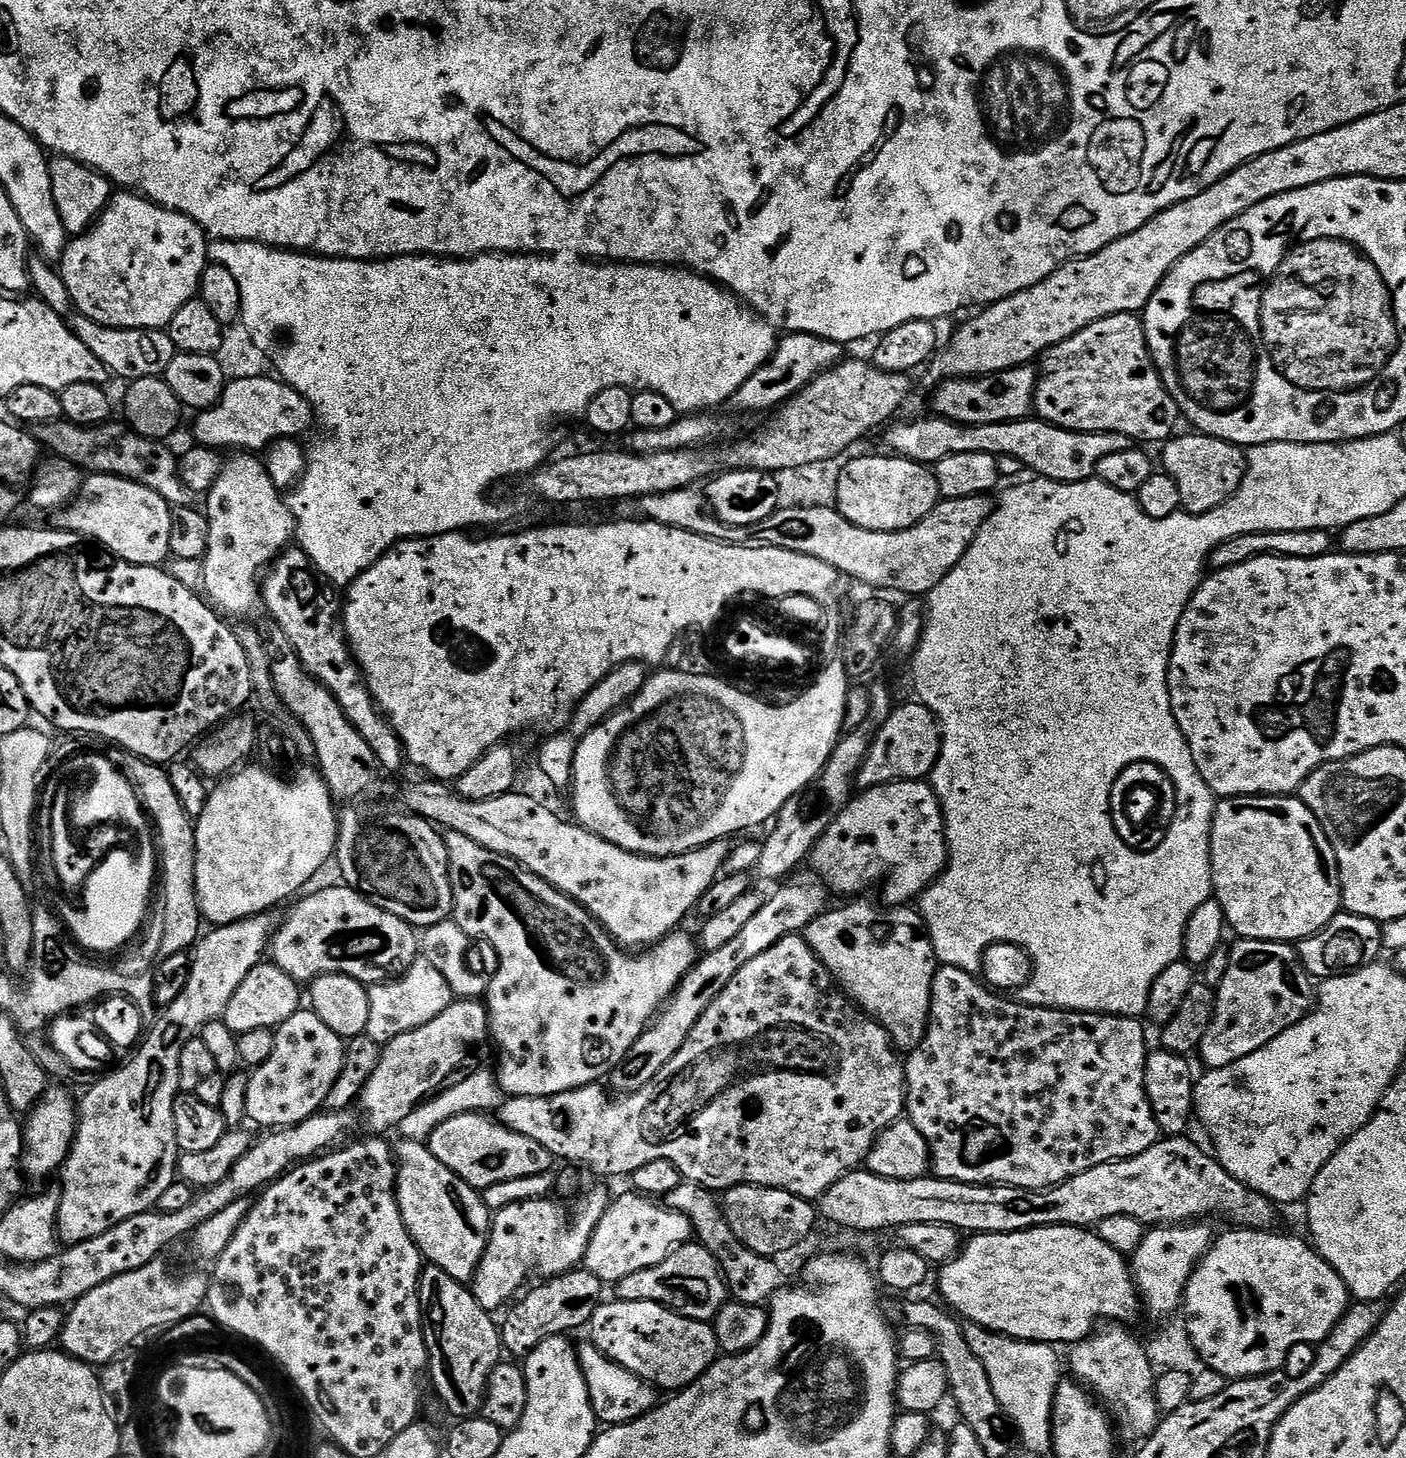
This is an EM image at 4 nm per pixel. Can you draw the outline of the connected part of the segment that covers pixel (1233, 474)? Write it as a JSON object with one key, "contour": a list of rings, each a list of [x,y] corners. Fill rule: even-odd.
{"contour":[[[1173,435],[1172,439],[1163,445],[1163,471],[1174,478],[1178,486],[1180,507],[1192,516],[1206,514],[1218,506],[1222,506],[1238,490],[1248,468],[1246,452],[1241,445],[1231,444],[1229,440],[1214,438],[1213,436]]]}

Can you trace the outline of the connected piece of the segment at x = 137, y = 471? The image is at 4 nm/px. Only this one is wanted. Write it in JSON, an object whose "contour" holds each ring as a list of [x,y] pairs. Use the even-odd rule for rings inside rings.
{"contour":[[[66,419],[55,420],[52,424],[35,425],[34,435],[45,449],[48,448],[53,457],[69,460],[88,474],[110,474],[121,476],[127,480],[146,486],[146,490],[154,490],[166,502],[173,506],[188,506],[193,503],[193,493],[180,477],[180,461],[177,453],[164,448],[163,443],[147,440],[137,432],[133,432],[127,423],[109,422],[96,424],[87,428],[81,424],[72,424]]]}

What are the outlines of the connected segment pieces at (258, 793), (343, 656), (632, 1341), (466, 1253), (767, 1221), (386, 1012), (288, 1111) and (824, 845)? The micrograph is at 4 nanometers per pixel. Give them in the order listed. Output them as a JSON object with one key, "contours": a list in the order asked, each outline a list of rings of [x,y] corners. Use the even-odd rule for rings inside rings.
{"contours":[[[[304,766],[300,773],[293,780],[283,780],[264,768],[241,767],[239,770],[223,777],[217,788],[213,787],[208,794],[206,810],[194,822],[196,830],[196,897],[200,907],[200,915],[209,925],[219,926],[222,924],[233,924],[239,920],[245,920],[251,916],[257,916],[260,912],[272,912],[275,904],[283,900],[291,901],[299,888],[307,889],[312,875],[323,866],[324,863],[333,859],[336,850],[336,834],[338,831],[338,808],[332,799],[332,791],[328,789],[328,783],[320,775],[319,771],[312,766]]],[[[289,546],[271,561],[262,580],[262,604],[276,619],[282,635],[288,639],[287,646],[300,660],[304,671],[316,677],[321,686],[330,690],[342,706],[346,718],[356,727],[358,734],[366,738],[370,750],[374,750],[376,763],[381,769],[396,772],[405,767],[404,744],[392,728],[387,716],[376,706],[364,682],[364,674],[357,666],[348,646],[344,632],[342,600],[336,597],[337,589],[312,564],[312,559],[299,546]]],[[[619,1298],[613,1301],[613,1304],[601,1302],[596,1307],[590,1325],[591,1343],[595,1344],[597,1350],[607,1360],[612,1360],[618,1366],[630,1370],[657,1389],[672,1388],[671,1390],[687,1389],[688,1385],[695,1384],[696,1379],[704,1375],[706,1369],[716,1363],[720,1347],[716,1341],[716,1331],[713,1330],[711,1323],[679,1316],[677,1312],[672,1311],[671,1308],[665,1308],[663,1304],[626,1302]]],[[[403,1138],[397,1141],[394,1144],[398,1161],[396,1205],[400,1207],[402,1222],[410,1238],[431,1267],[446,1270],[446,1274],[455,1280],[471,1281],[488,1248],[493,1213],[489,1212],[483,1195],[477,1189],[434,1158],[427,1143]]],[[[739,1184],[727,1189],[723,1193],[722,1204],[726,1222],[730,1222],[730,1230],[734,1230],[734,1238],[738,1238],[738,1242],[742,1242],[750,1250],[754,1250],[754,1254],[773,1258],[780,1258],[783,1252],[798,1247],[815,1230],[816,1220],[818,1221],[818,1212],[813,1201],[798,1198],[781,1188],[767,1188],[761,1184]]],[[[418,958],[403,976],[368,988],[370,1022],[367,1035],[375,1044],[389,1044],[398,1034],[406,1034],[418,1026],[426,1026],[430,1018],[438,1018],[454,1002],[454,995],[446,978],[428,960]]],[[[311,1010],[295,1012],[275,1029],[275,1033],[274,1054],[270,1054],[270,1058],[266,1058],[262,1066],[251,1069],[246,1090],[244,1115],[249,1121],[261,1124],[264,1130],[289,1128],[321,1111],[331,1087],[338,1080],[338,1074],[342,1074],[344,1069],[346,1041],[344,1037],[334,1034],[334,1030],[330,1030],[330,1026],[326,1026],[326,1022],[322,1022],[322,1018],[318,1018],[316,1012]]],[[[893,780],[891,784],[865,788],[853,795],[848,805],[832,819],[831,826],[822,834],[810,857],[811,871],[824,881],[833,893],[841,892],[844,898],[856,898],[867,888],[875,886],[888,876],[884,896],[889,905],[908,906],[944,873],[948,865],[948,843],[944,833],[944,815],[940,799],[931,783],[924,780]]]]}

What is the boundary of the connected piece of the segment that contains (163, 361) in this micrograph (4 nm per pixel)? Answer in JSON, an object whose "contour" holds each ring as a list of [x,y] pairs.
{"contour":[[[79,314],[71,317],[70,327],[78,342],[85,344],[86,350],[90,350],[90,354],[94,354],[94,358],[98,358],[113,377],[121,376],[124,382],[163,377],[166,366],[170,366],[178,355],[167,331],[158,328],[111,328]]]}

